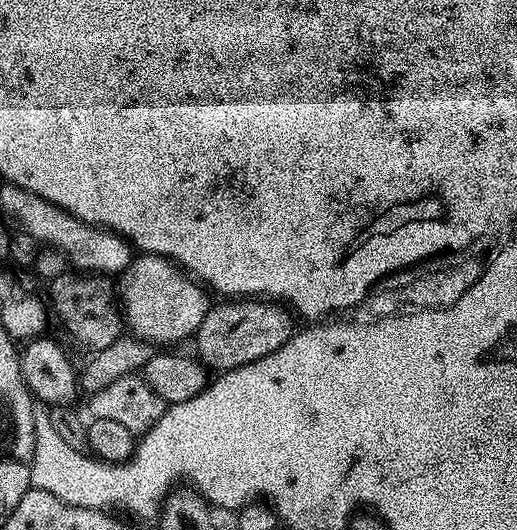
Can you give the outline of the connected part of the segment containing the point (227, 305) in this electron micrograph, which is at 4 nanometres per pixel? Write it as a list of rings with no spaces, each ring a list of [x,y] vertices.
[[[232,298],[216,303],[209,307],[194,337],[195,359],[213,373],[223,374],[238,366],[258,362],[258,358],[277,352],[294,335],[293,313],[279,302],[263,298]]]

